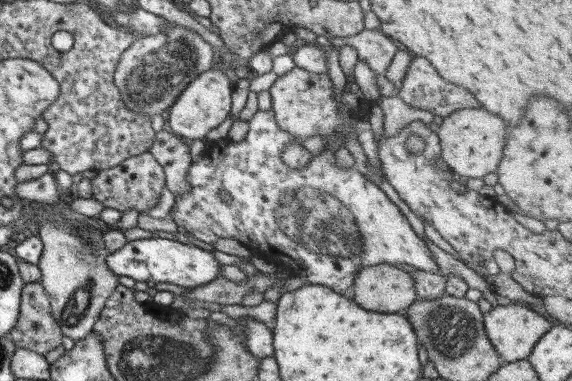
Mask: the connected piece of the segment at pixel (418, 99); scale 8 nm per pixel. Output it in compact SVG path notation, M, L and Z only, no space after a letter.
M414 56L408 62L408 68L404 72L402 84L398 89L397 97L399 97L405 104L420 108L422 110L431 111L433 115L444 118L450 113L460 109L474 109L478 108L480 104L476 102L474 96L470 96L462 86L454 85L440 77L434 67L424 57Z

